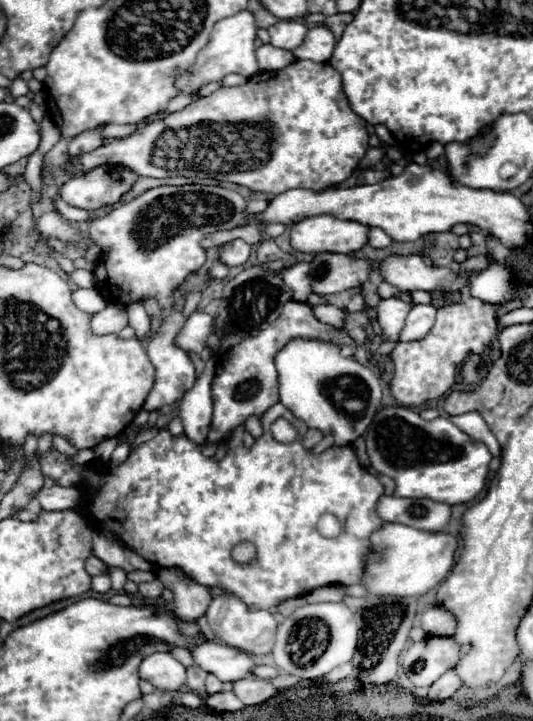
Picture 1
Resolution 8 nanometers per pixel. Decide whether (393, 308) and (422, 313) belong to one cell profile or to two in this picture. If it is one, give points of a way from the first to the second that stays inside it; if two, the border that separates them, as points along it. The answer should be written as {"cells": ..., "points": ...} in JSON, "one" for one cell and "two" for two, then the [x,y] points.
{"cells":"two","points":[[399,340],[400,333],[404,328],[405,318],[409,315],[409,312],[411,311],[411,308],[414,305]]}

